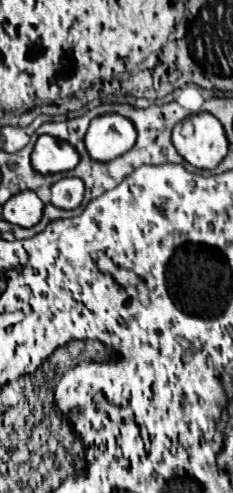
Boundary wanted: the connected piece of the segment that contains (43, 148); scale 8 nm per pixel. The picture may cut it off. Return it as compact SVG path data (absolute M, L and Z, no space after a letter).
M48 134L40 136L34 152L32 152L32 166L40 174L54 174L54 172L68 172L74 170L80 162L80 154L68 142L60 142Z

